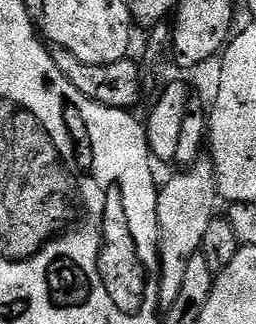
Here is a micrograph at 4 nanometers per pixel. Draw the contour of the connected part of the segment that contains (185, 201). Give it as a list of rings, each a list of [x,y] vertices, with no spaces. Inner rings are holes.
[[[202,156],[191,165],[178,169],[178,174],[169,183],[157,191],[157,219],[159,220],[159,244],[161,256],[161,306],[175,304],[185,279],[187,264],[191,256],[201,253],[203,236],[207,233],[207,224],[218,213],[217,173],[212,157]]]

